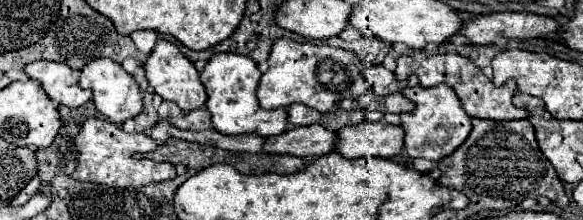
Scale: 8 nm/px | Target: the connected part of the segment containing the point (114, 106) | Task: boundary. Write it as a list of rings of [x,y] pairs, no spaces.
[[[94,59],[94,61],[90,61],[82,69],[78,85],[82,89],[92,91],[92,101],[94,101],[96,109],[116,125],[122,125],[126,119],[136,117],[136,115],[142,113],[142,91],[138,89],[134,77],[130,73],[126,73],[122,69],[122,65],[116,63],[116,61],[110,61],[110,59]]]

